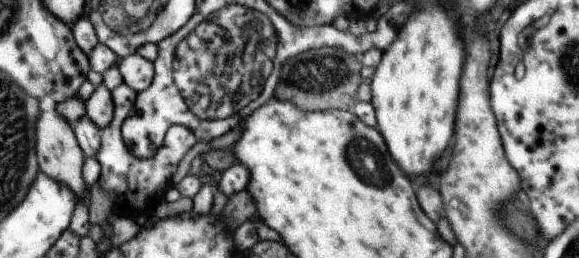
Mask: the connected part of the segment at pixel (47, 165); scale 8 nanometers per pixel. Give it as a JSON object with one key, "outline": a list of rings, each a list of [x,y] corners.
{"outline":[[[43,111],[37,120],[37,133],[38,162],[41,172],[70,188],[78,205],[83,198],[88,201],[89,189],[82,175],[86,155],[74,135],[71,124],[57,111]]]}

